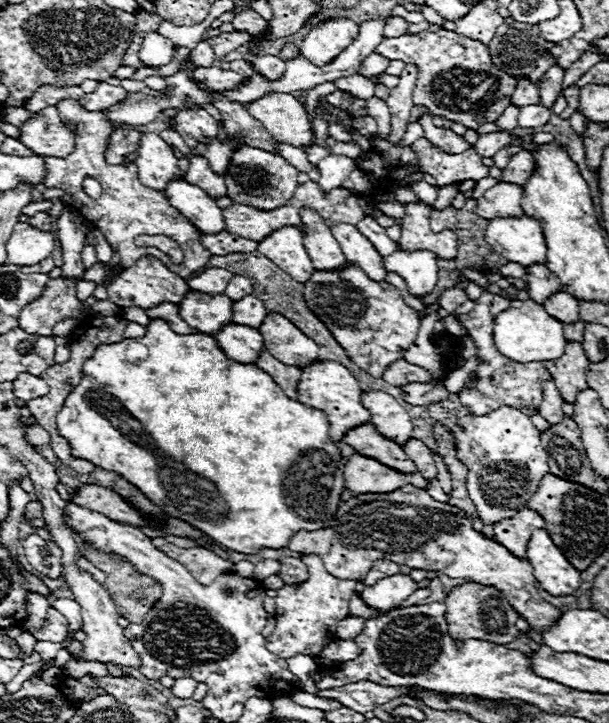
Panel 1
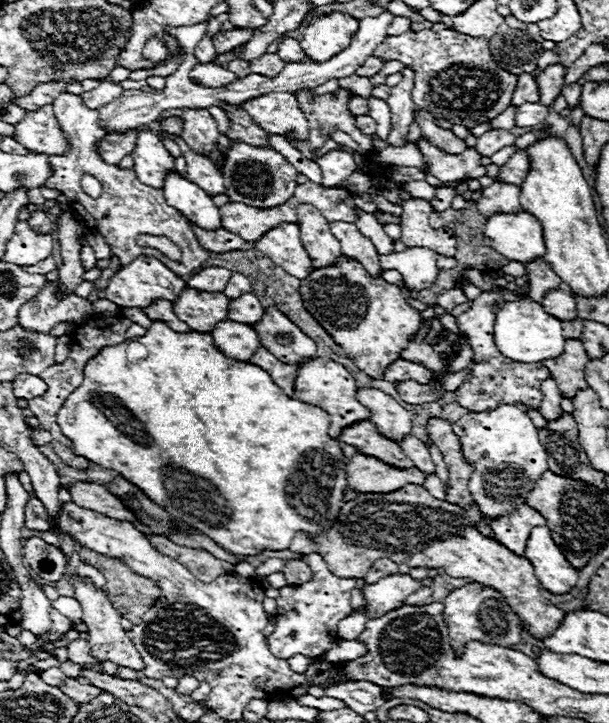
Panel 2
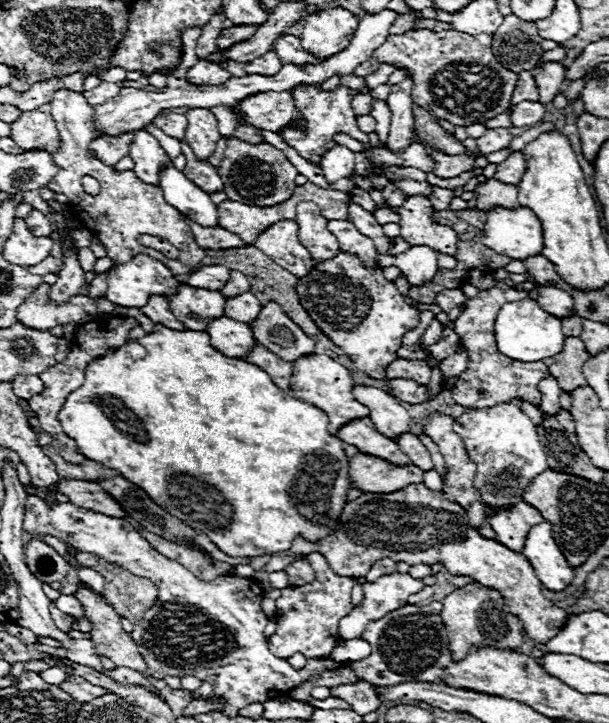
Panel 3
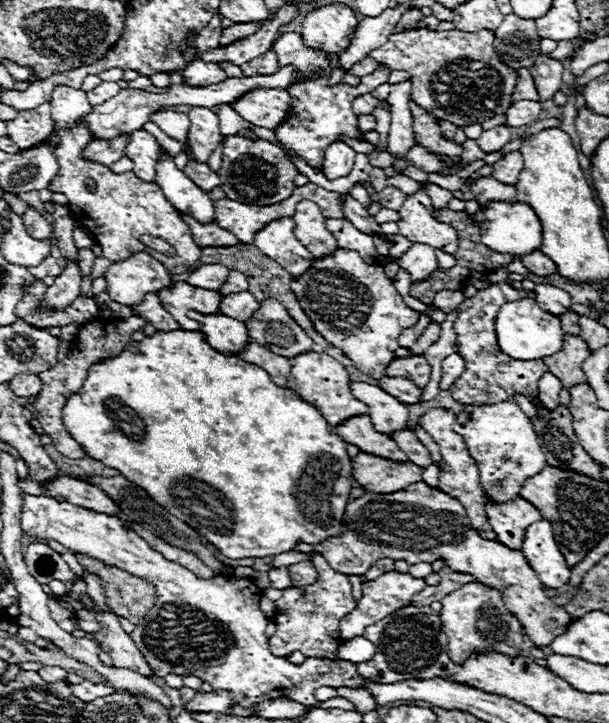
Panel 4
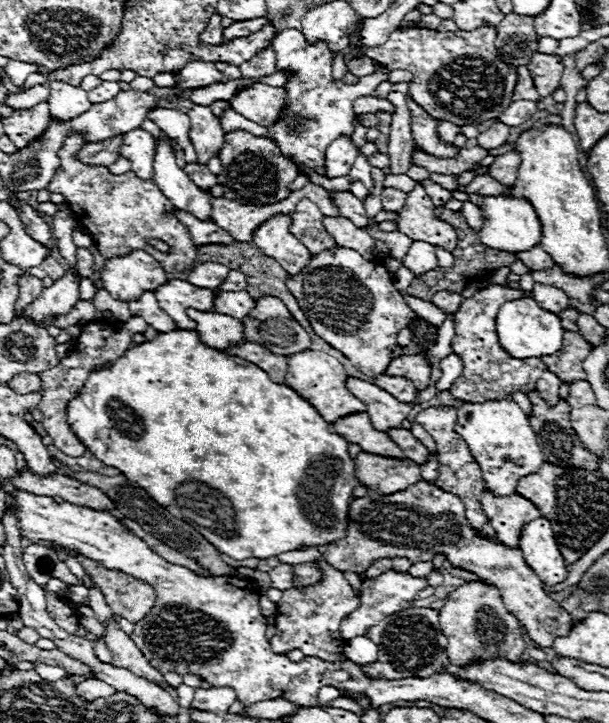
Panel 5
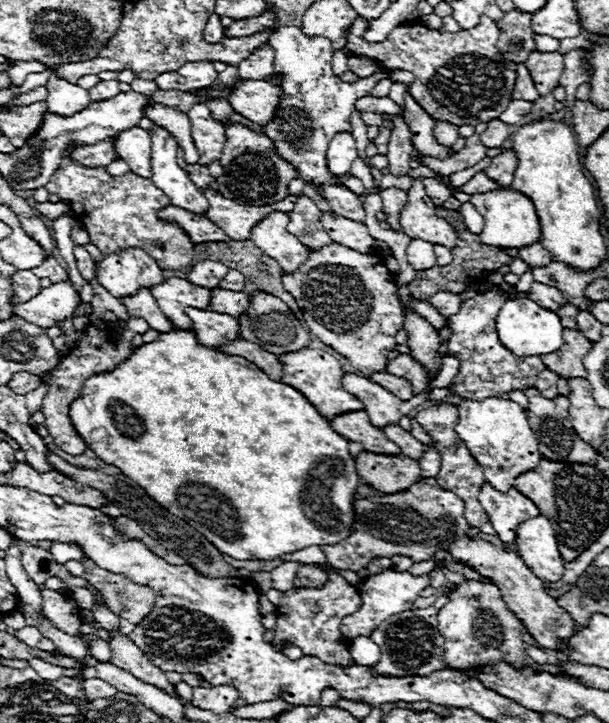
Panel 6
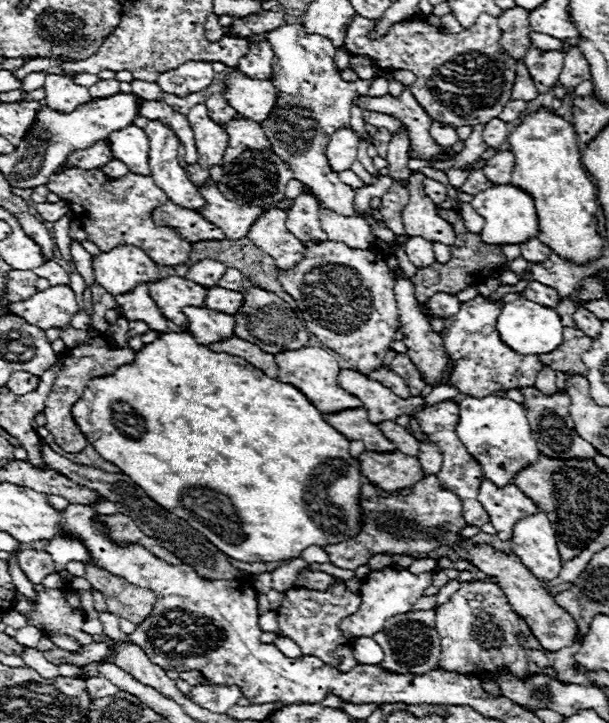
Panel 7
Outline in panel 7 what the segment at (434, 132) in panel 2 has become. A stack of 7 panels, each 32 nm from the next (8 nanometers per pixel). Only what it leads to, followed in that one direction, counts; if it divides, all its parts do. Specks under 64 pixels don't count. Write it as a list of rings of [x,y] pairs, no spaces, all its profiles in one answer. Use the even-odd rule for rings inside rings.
[[[404,86],[404,92],[398,98],[394,98],[392,94],[384,94],[384,96],[378,96],[378,98],[364,96],[364,98],[360,98],[360,108],[384,112],[384,114],[390,114],[390,116],[402,120],[406,124],[408,132],[410,132],[412,150],[420,158],[444,154],[440,150],[440,146],[434,144],[434,140],[430,138],[432,118],[422,110],[422,106],[416,102],[416,98],[412,96],[408,86]]]

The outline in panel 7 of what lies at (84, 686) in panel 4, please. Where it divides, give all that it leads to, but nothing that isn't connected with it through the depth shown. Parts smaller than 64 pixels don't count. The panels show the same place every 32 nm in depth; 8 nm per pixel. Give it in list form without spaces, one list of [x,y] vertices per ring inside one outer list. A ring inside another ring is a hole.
[[[104,676],[88,678],[88,680],[86,680],[86,690],[88,690],[88,694],[90,694],[92,700],[104,698],[104,696],[114,696],[114,694],[120,692],[120,688],[114,686],[114,684],[112,684],[108,678],[104,678]]]

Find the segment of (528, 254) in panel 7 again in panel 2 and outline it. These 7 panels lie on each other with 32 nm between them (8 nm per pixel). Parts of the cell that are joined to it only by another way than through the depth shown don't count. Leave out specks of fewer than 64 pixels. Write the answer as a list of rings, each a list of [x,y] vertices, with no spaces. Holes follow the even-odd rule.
[[[544,258],[526,262],[526,276],[528,276],[528,282],[530,282],[528,296],[534,298],[536,302],[542,300],[542,294],[548,288],[558,288],[562,284],[562,280],[556,276],[556,272],[550,268],[550,264]]]

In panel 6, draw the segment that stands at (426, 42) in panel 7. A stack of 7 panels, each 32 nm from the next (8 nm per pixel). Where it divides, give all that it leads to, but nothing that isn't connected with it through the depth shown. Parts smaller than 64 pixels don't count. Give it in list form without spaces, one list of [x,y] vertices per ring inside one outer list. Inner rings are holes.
[[[358,16],[348,30],[346,48],[352,54],[374,58],[381,68],[388,71],[410,70],[416,76],[410,94],[434,120],[456,126],[476,126],[498,118],[510,104],[516,70],[514,62],[508,62],[496,46],[500,30],[492,18],[482,16],[480,24],[474,26],[472,32],[466,30],[466,34],[432,30],[420,22],[400,24],[384,42],[366,42],[364,28],[368,28],[368,22]]]

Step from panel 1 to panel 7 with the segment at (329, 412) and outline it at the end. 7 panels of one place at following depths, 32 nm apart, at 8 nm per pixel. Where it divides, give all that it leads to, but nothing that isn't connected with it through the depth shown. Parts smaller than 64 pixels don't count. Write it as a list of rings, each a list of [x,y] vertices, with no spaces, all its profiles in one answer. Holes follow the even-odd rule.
[[[306,346],[300,350],[286,350],[282,354],[276,354],[274,360],[278,364],[278,380],[298,386],[298,390],[302,390],[302,394],[306,394],[306,398],[310,398],[310,402],[314,402],[314,406],[318,406],[318,410],[322,410],[324,414],[326,410],[340,410],[342,406],[362,406],[362,402],[354,394],[342,390],[336,384],[340,366],[324,348]]]

